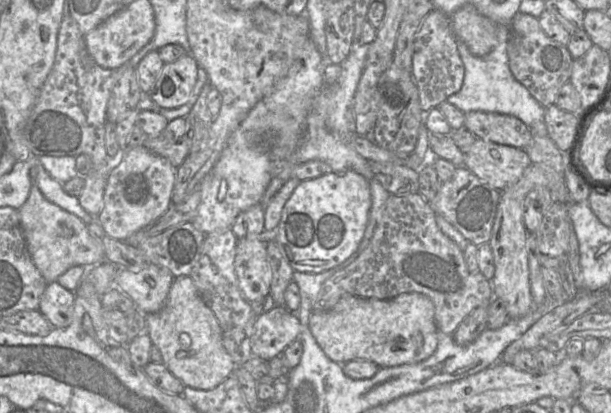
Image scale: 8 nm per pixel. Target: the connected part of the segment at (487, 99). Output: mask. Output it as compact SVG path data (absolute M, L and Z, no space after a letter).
M457 39L457 47L465 67L461 89L447 98L447 102L462 112L485 111L512 115L522 120L532 134L548 136L544 122L545 108L531 95L529 90L512 74L507 54L507 40L502 40L486 56L473 55L466 44Z

